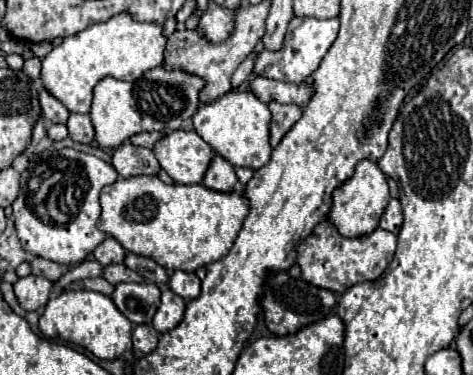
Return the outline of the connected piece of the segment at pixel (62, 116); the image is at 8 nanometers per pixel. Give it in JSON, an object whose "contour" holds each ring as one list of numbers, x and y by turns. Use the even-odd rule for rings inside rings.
{"contour":[[46,90,40,92,40,106,42,106,44,120,48,120,52,124,66,124,70,112,64,110,64,106,60,102,56,102,56,98,52,98]]}

